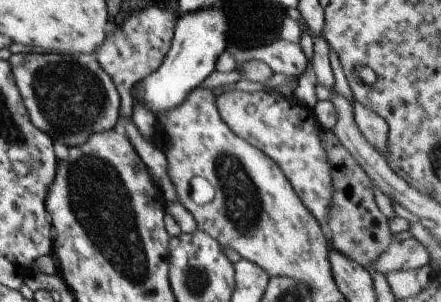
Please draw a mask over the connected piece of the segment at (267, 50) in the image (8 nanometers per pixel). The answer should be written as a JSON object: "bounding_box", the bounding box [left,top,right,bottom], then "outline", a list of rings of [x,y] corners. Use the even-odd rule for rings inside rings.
{"bounding_box":[225,39,309,78],"outline":[[[284,39],[257,49],[241,49],[231,46],[225,51],[230,53],[239,64],[251,60],[262,61],[272,72],[294,78],[303,75],[309,64],[300,44]]]}

